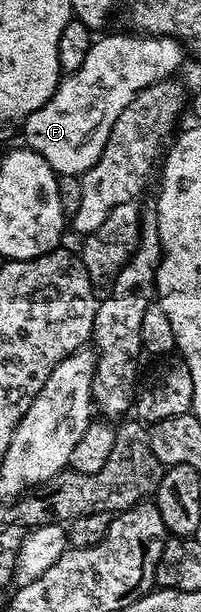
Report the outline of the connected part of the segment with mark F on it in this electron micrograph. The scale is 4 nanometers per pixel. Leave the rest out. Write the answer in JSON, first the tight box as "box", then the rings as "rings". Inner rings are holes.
{"box":[21,34,185,176],"rings":[[[126,34],[96,38],[89,53],[85,53],[85,61],[81,61],[81,69],[71,75],[63,75],[53,97],[49,97],[46,105],[34,111],[22,125],[21,135],[27,138],[24,139],[26,146],[45,157],[45,161],[49,161],[58,176],[84,175],[101,157],[105,141],[109,141],[113,121],[121,117],[121,109],[125,109],[125,105],[129,105],[129,101],[133,101],[133,97],[141,93],[141,89],[160,83],[162,79],[172,78],[176,74],[175,70],[183,63],[183,55],[185,59],[185,48],[176,39],[160,35]]]}

